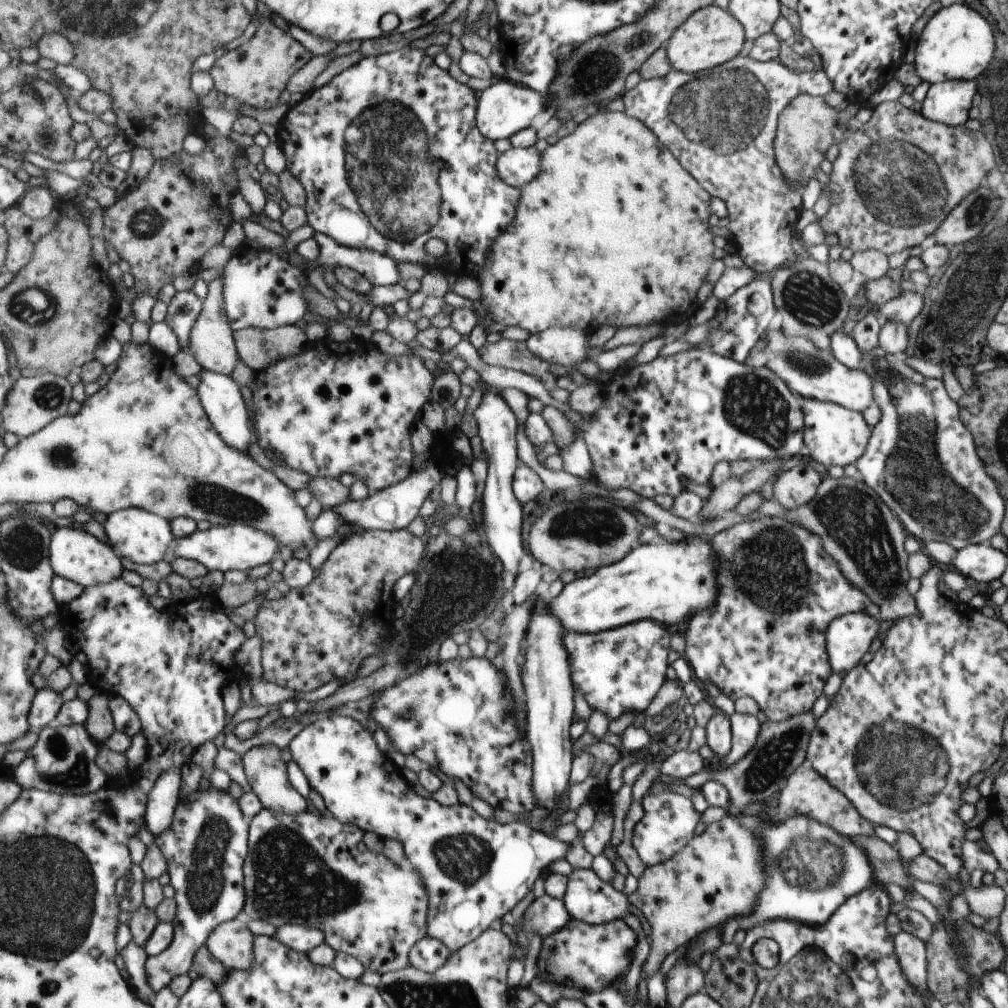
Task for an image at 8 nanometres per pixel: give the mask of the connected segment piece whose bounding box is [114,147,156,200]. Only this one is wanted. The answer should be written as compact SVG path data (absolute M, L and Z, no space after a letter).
M134 147L130 149L132 153L131 166L128 170L125 182L123 182L119 188L114 189L116 200L127 196L127 194L131 194L131 192L147 178L147 174L149 174L149 172L153 170L153 166L155 166L155 156L153 156L153 152L151 152L149 148Z

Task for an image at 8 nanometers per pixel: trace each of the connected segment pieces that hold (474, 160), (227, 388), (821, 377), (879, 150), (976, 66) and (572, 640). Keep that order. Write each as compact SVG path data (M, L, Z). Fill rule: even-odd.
M405 45L400 50L387 54L363 57L357 64L351 66L336 76L319 89L315 89L307 96L297 98L289 107L288 112L281 120L277 129L277 143L285 152L289 160L289 172L305 187L308 194L306 211L309 225L317 233L325 233L333 237L338 243L357 250L371 250L377 254L384 254L392 258L393 262L413 263L430 270L443 269L442 272L453 272L455 278L470 276L476 277L481 266L485 264L485 258L489 254L489 246L493 246L493 240L513 222L516 217L517 202L520 201L519 187L513 188L497 176L497 154L491 139L483 138L477 132L476 124L473 124L473 110L476 110L473 92L465 84L459 84L449 76L449 69L443 70L437 66L437 58L429 57L424 50L410 48ZM438 238L445 244L445 254L441 258L441 264L435 264L433 256L423 251L427 240Z
M203 369L201 373L201 384L197 387L200 394L201 404L208 411L209 418L216 426L217 432L221 434L229 446L249 454L249 446L255 441L255 434L251 432L252 421L249 417L247 406L243 403L243 394L239 390L240 385L232 378L232 375L224 375L211 370Z
M780 329L770 330L764 336L766 342L758 343L758 349L765 356L765 367L772 370L797 396L817 402L832 402L859 413L867 409L868 404L873 401L873 382L863 369L853 371L843 366L831 351L817 350L817 346L813 346L813 342L803 336L785 336Z
M897 100L884 101L871 107L870 118L857 130L855 133L850 133L849 138L838 143L838 154L832 162L831 172L829 174L829 181L826 185L822 185L822 190L827 192L829 196L829 208L823 218L818 219L823 232L827 235L832 234L837 237L838 244L841 248L849 248L853 252L861 252L862 250L873 249L882 252L885 256L899 252L903 248L913 248L919 244L929 235L937 230L937 226L941 224L943 217L949 214L959 202L972 193L975 189L979 189L979 184L983 180L983 176L995 166L993 162L993 150L991 144L981 132L967 130L965 126L947 126L939 122L931 122L918 111L902 106Z
M956 2L938 10L916 38L913 65L921 81L941 83L973 80L989 64L993 54L993 34L989 24L973 10Z
M643 619L617 628L601 630L597 634L566 632L561 642L565 644L565 650L568 651L571 660L569 670L572 672L573 688L583 694L590 708L605 714L608 721L619 718L624 712L643 712L665 680L667 670L665 654L669 652L669 634L665 636L665 628L655 624L655 621Z

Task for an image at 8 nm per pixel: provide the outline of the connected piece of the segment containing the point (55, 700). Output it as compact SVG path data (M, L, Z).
M47 685L38 690L29 713L29 724L32 730L39 733L46 726L49 726L53 720L57 719L64 701L61 694Z

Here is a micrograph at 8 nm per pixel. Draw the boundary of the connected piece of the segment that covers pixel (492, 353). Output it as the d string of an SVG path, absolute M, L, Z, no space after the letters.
M500 339L494 343L485 342L476 351L481 360L489 366L519 370L523 374L529 374L539 379L547 391L554 387L555 378L547 370L548 363L531 354L524 341Z

